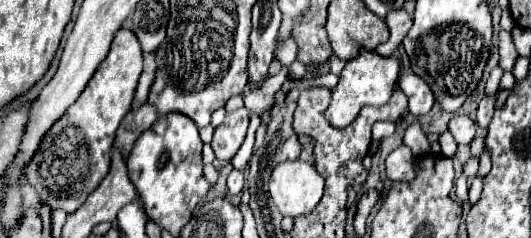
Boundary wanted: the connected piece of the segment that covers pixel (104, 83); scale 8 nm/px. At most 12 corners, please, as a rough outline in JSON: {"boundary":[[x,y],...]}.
{"boundary":[[117,30],[27,182],[71,214],[109,174],[143,50]]}

